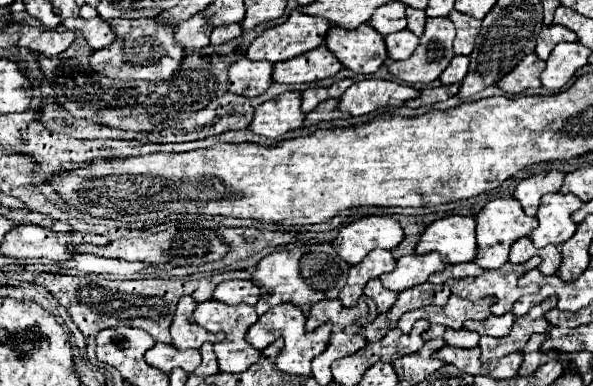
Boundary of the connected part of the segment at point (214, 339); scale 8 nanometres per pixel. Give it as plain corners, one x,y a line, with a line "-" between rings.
182,297
178,301
178,309
170,327
172,333
172,343
176,349
200,349
202,343
218,343
224,341
224,333
210,333
198,323
192,321
192,313
196,309
196,301
192,297

